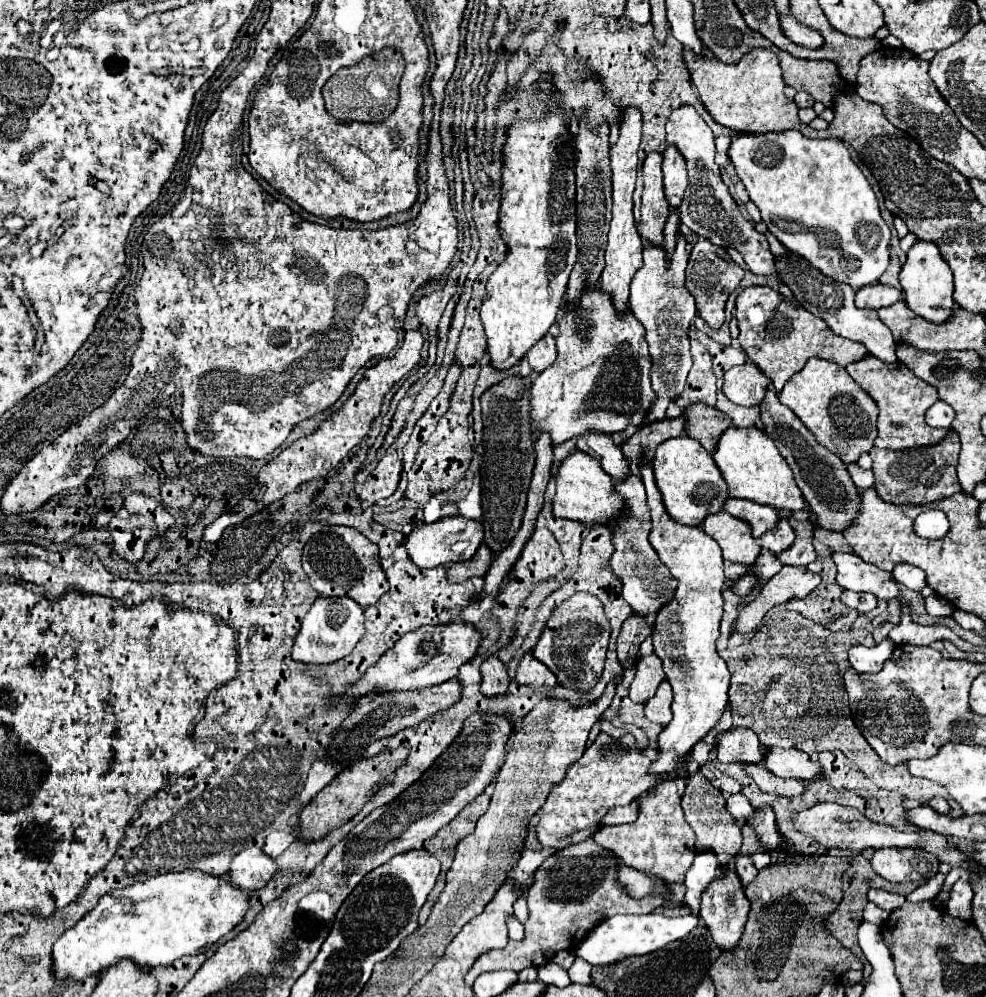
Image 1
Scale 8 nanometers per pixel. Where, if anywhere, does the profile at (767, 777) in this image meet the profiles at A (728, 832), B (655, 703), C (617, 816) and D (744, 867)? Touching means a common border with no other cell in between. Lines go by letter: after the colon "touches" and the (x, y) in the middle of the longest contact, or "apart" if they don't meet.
A: apart
B: apart
C: apart
D: apart

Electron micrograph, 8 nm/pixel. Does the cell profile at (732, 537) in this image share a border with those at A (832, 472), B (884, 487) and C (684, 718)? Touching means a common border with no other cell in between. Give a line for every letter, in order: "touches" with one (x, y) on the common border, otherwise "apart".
A: apart
B: apart
C: touches (714, 540)

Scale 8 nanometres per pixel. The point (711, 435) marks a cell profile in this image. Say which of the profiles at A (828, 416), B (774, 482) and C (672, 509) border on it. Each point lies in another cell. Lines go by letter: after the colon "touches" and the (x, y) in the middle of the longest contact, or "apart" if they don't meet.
A: apart
B: touches (718, 438)
C: touches (698, 442)

